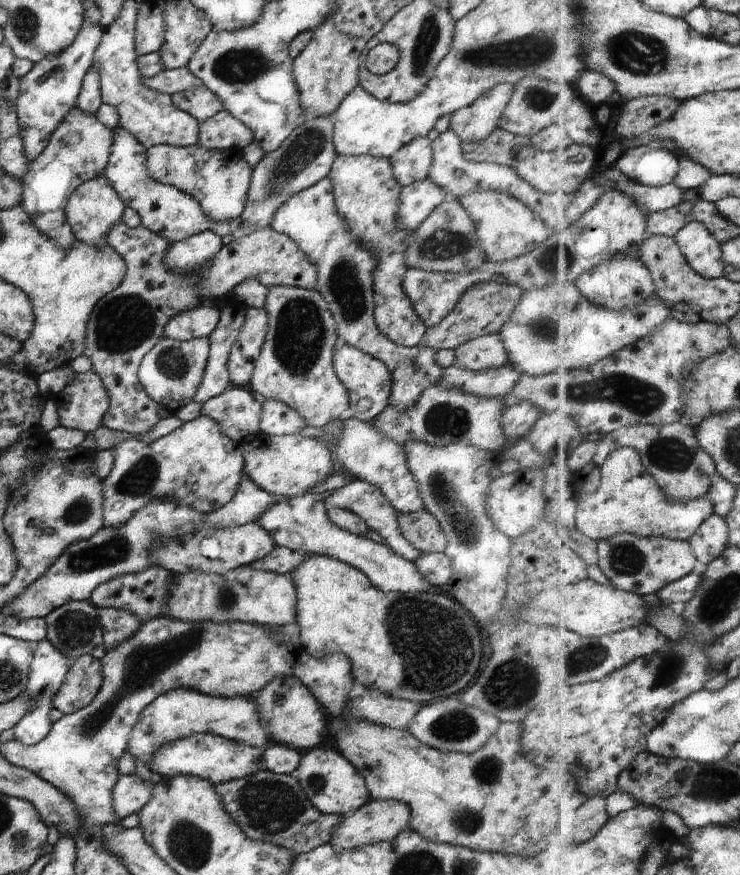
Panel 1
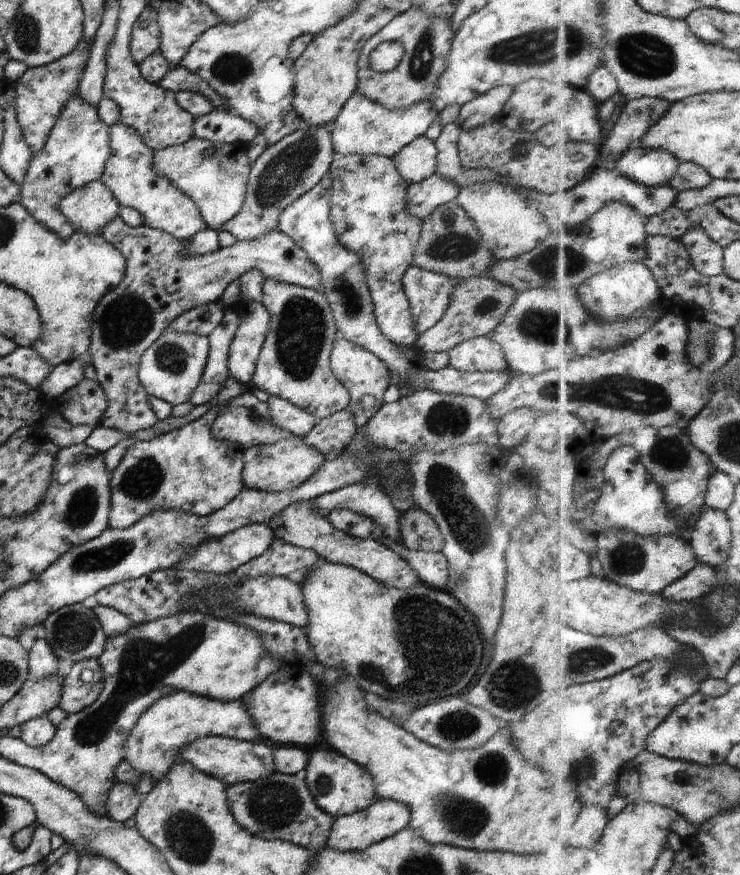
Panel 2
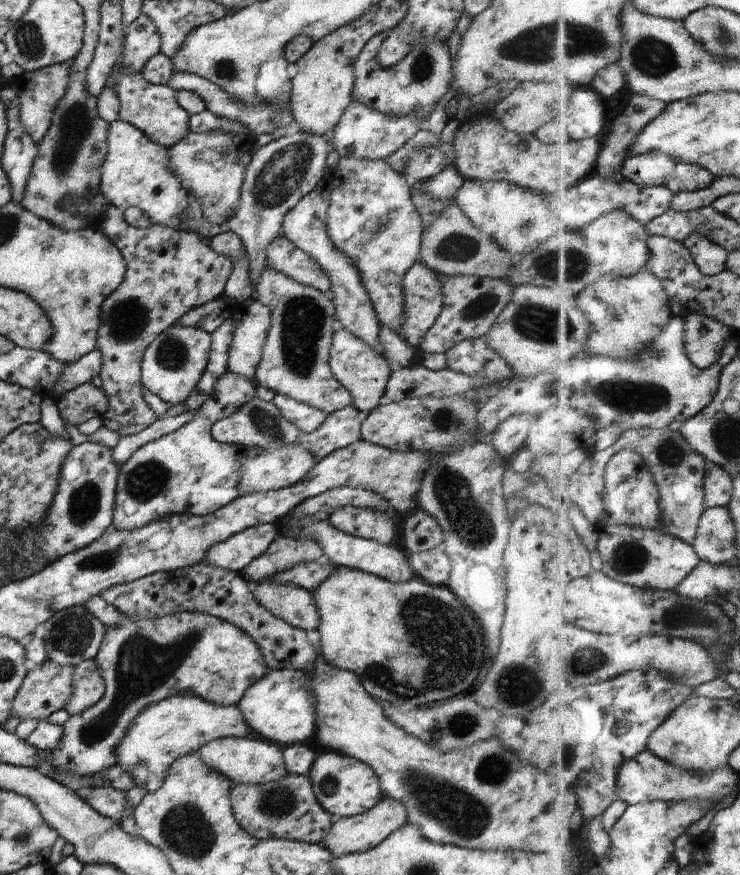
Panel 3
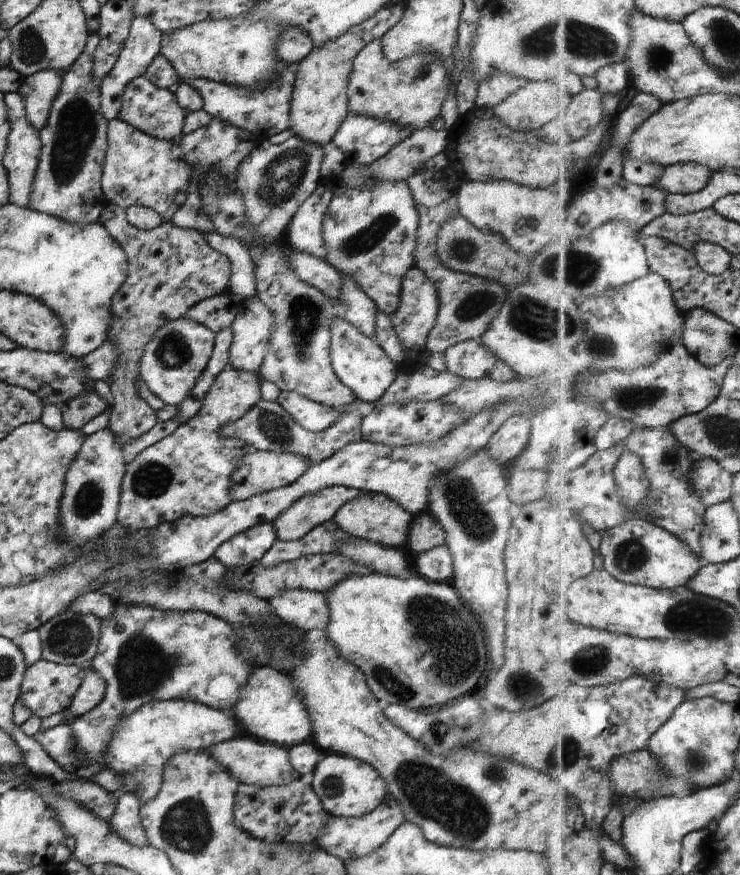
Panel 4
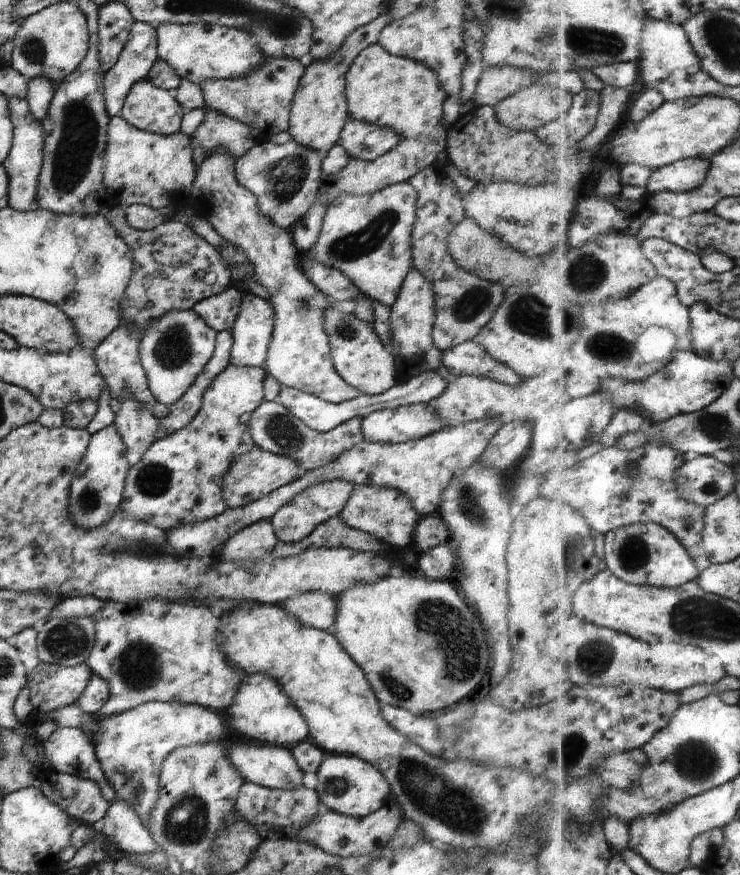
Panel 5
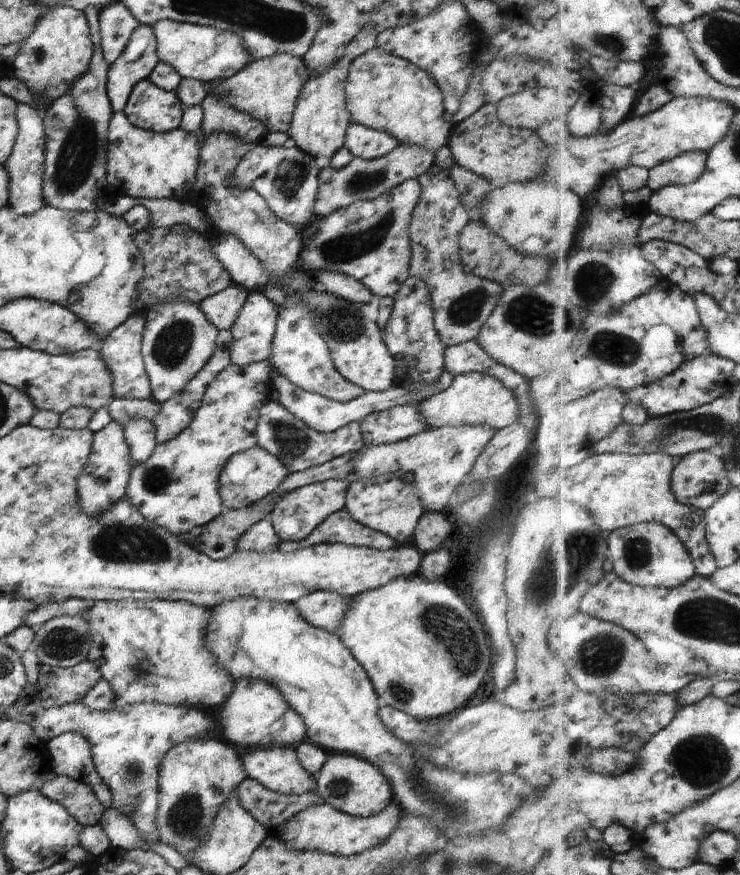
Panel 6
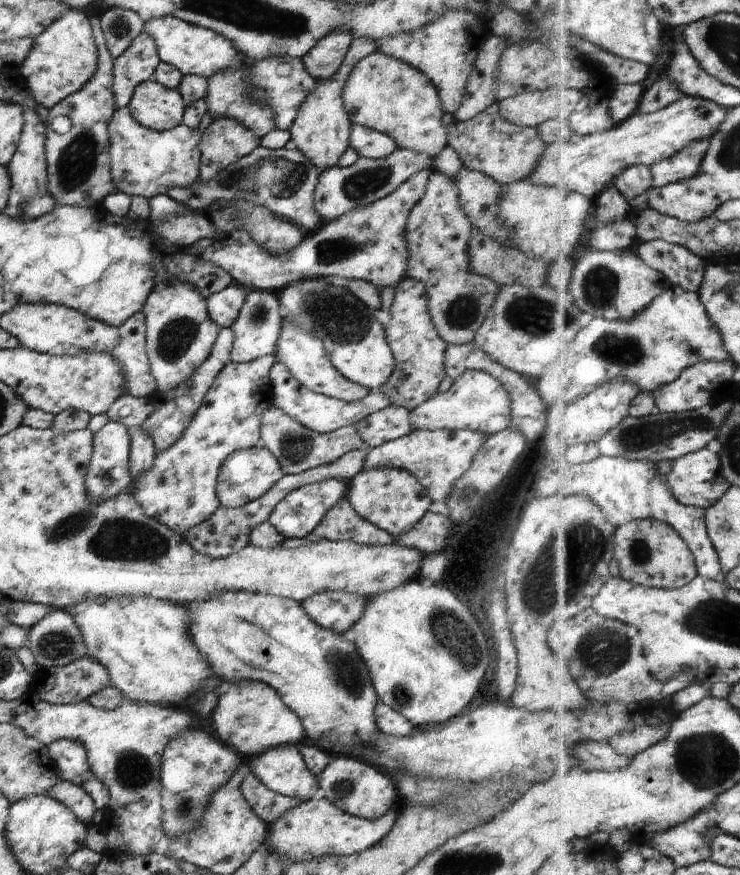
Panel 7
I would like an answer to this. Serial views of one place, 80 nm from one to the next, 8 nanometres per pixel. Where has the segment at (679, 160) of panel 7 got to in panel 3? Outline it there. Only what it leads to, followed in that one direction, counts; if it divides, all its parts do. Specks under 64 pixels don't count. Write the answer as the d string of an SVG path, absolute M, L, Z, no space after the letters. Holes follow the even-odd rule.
M676 163L671 178L665 181L665 186L674 193L698 191L709 188L715 179L716 176L704 166Z

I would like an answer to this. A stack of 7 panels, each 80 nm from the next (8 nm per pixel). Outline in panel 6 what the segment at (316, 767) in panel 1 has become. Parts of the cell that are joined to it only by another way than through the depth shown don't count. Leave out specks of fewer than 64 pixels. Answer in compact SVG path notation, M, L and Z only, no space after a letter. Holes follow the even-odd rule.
M331 753L319 770L319 778L314 782L313 793L319 801L329 804L333 810L355 817L374 816L393 800L389 782L377 768L361 758L346 753Z

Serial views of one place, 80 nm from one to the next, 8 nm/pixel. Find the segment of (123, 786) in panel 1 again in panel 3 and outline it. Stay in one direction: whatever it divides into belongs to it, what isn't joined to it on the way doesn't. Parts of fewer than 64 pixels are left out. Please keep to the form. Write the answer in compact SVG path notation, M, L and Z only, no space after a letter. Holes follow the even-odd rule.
M81 787L74 790L79 799L85 801L89 808L101 816L118 822L121 817L131 815L131 810L125 802L124 792L105 787Z

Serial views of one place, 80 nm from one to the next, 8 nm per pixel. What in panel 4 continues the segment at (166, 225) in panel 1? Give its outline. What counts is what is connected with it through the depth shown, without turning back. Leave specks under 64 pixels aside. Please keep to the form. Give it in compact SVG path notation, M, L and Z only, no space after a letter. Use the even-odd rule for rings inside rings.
M117 117L106 124L106 149L101 167L100 187L104 199L119 208L126 209L131 204L152 208L169 221L171 214L185 200L187 187L193 171L180 157L179 138L165 140L145 134Z

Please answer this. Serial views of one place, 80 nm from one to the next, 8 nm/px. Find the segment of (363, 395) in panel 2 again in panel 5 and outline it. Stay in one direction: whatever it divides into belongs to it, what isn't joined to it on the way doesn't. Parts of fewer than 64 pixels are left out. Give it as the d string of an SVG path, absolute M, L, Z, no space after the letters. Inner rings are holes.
M325 308L323 330L327 334L333 370L345 384L367 396L382 394L396 384L394 357L381 345L365 322L353 318L353 314L342 314L333 308Z

